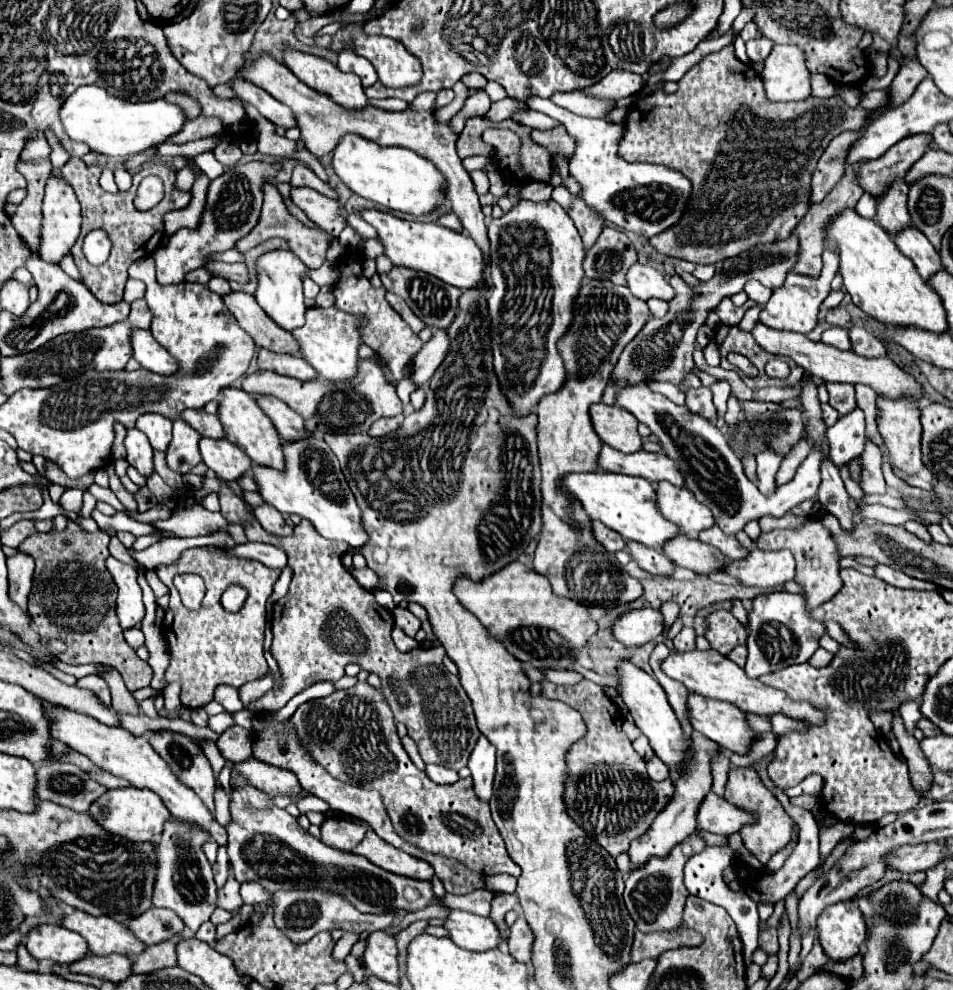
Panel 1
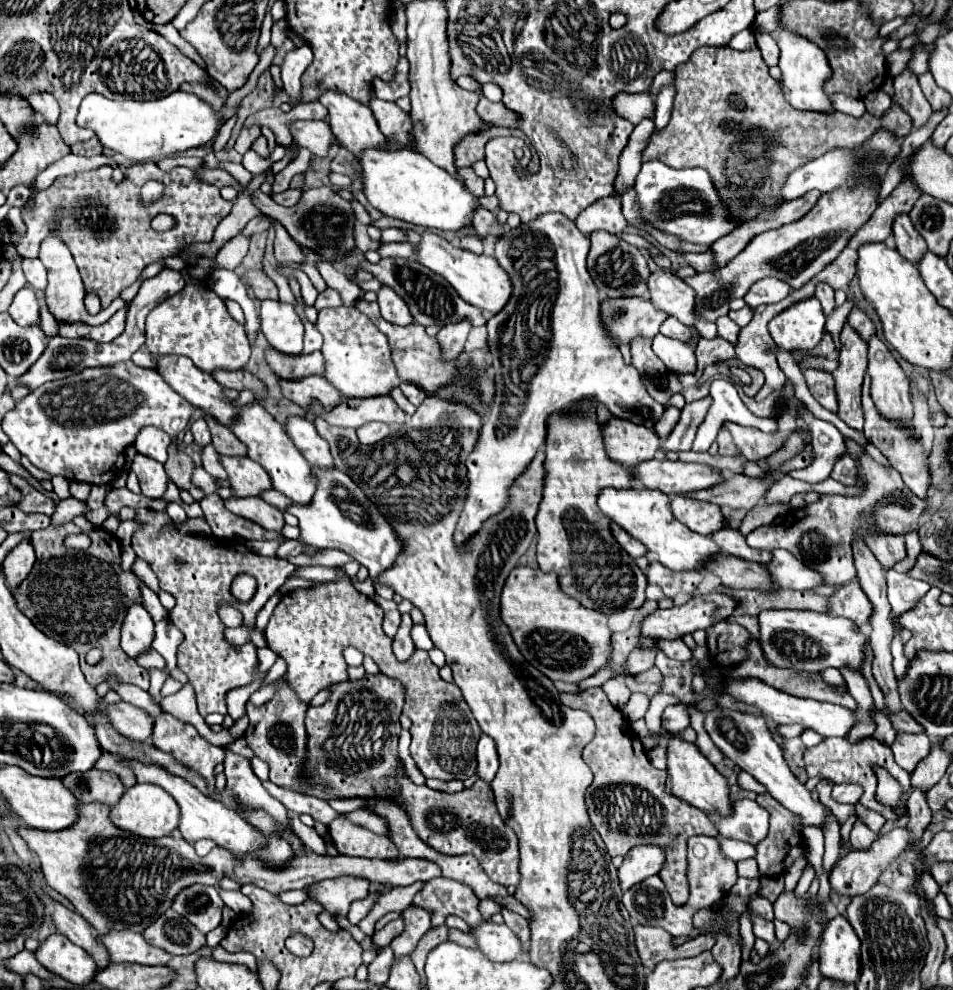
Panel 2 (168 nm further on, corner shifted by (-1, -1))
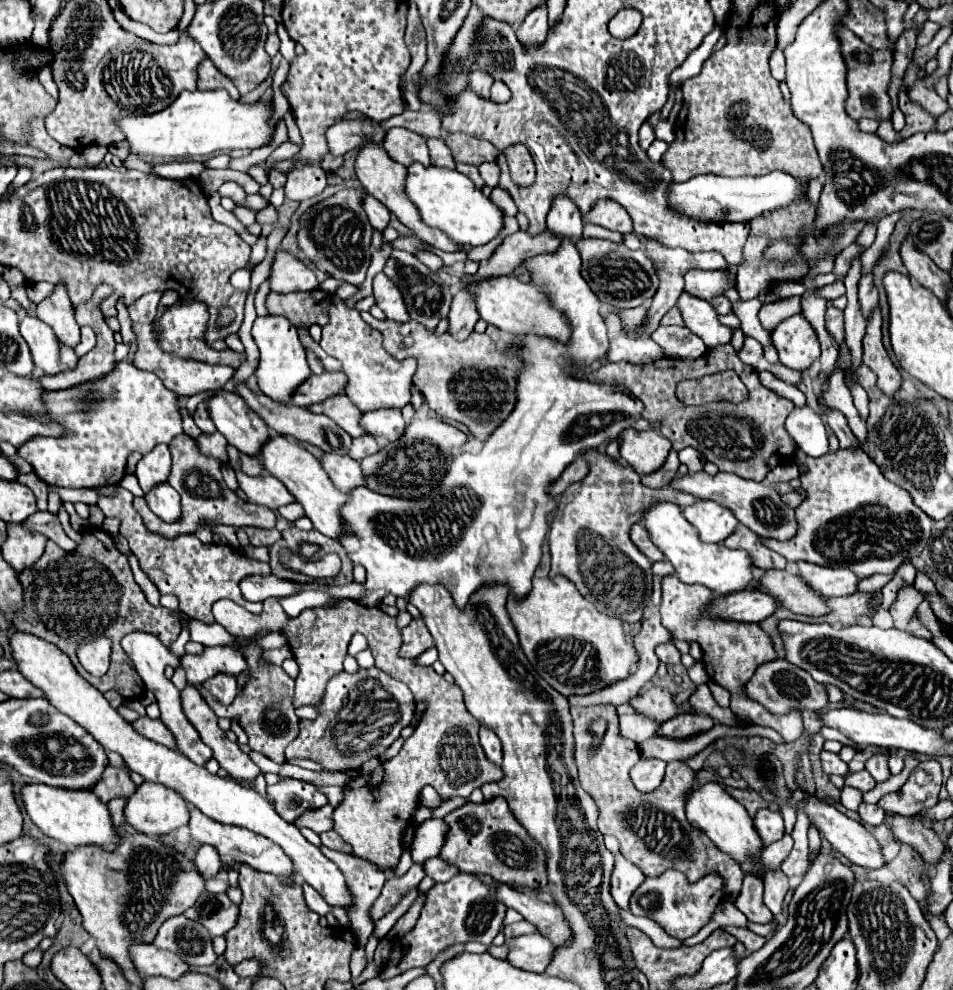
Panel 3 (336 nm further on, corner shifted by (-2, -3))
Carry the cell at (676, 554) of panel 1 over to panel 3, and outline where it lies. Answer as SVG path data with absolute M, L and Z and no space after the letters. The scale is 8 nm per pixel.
M764 571L760 579L760 587L774 597L780 597L782 607L806 615L806 617L822 617L830 613L826 599L816 593L802 577L790 575L788 571Z

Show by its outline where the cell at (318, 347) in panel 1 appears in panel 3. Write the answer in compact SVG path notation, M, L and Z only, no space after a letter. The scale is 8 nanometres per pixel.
M334 295L332 301L332 313L330 313L330 325L322 329L322 341L320 347L332 355L334 359L338 359L342 363L342 371L348 375L348 389L346 395L352 399L354 405L358 405L360 411L374 411L374 409L384 409L384 407L396 407L402 409L404 405L410 403L412 399L412 377L416 373L416 359L408 357L404 361L394 359L392 355L388 355L382 347L382 337L380 333L376 333L376 329L370 329L370 325L360 317L360 313L356 309L348 309L342 299L338 299Z

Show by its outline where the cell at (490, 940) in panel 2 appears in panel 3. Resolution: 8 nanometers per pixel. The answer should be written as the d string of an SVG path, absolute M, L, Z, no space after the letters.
M534 933L528 937L516 937L508 941L508 947L510 947L508 961L514 967L532 971L532 973L544 973L556 951L552 941L548 941L540 933Z

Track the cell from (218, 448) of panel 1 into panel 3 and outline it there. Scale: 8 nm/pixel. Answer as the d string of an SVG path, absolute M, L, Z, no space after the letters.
M236 473L240 489L248 495L248 499L256 505L264 505L268 509L278 509L282 505L294 503L294 495L270 473L260 477L248 477L246 473Z

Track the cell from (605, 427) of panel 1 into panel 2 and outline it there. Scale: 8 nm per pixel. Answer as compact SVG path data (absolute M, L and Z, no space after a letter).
M611 417L605 425L601 425L601 431L607 455L625 467L635 467L635 463L653 459L661 447L653 429L635 425L627 419Z

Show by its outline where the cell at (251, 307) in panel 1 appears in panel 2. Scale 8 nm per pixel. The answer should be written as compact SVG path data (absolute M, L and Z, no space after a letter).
M273 347L265 349L265 359L271 369L285 379L299 379L303 375L319 375L323 373L323 355L321 351L285 355Z

